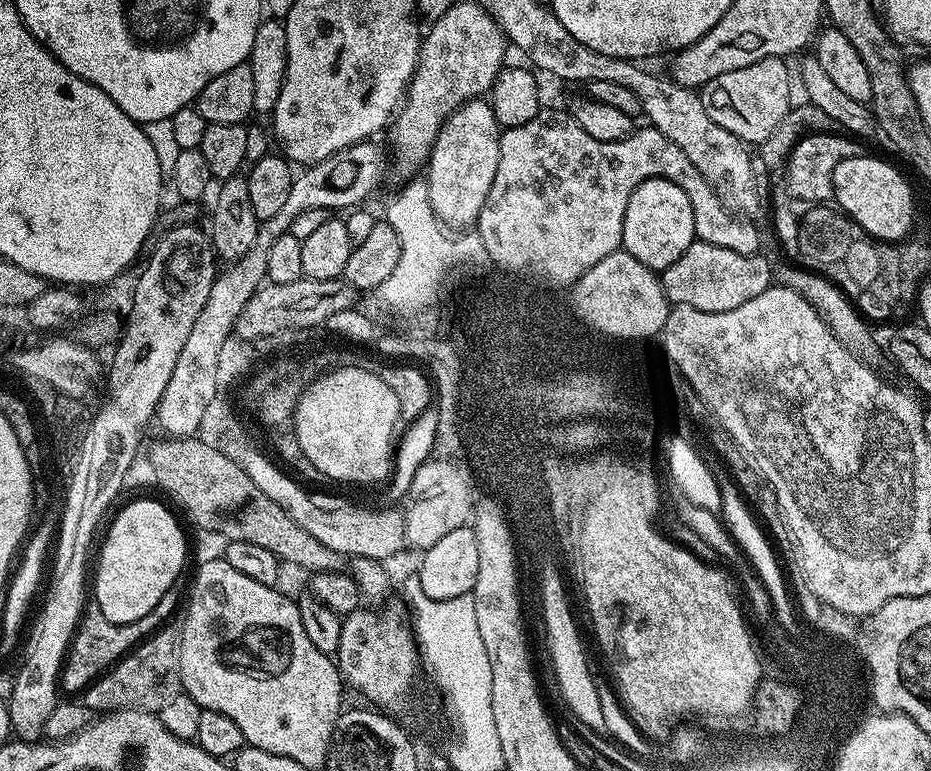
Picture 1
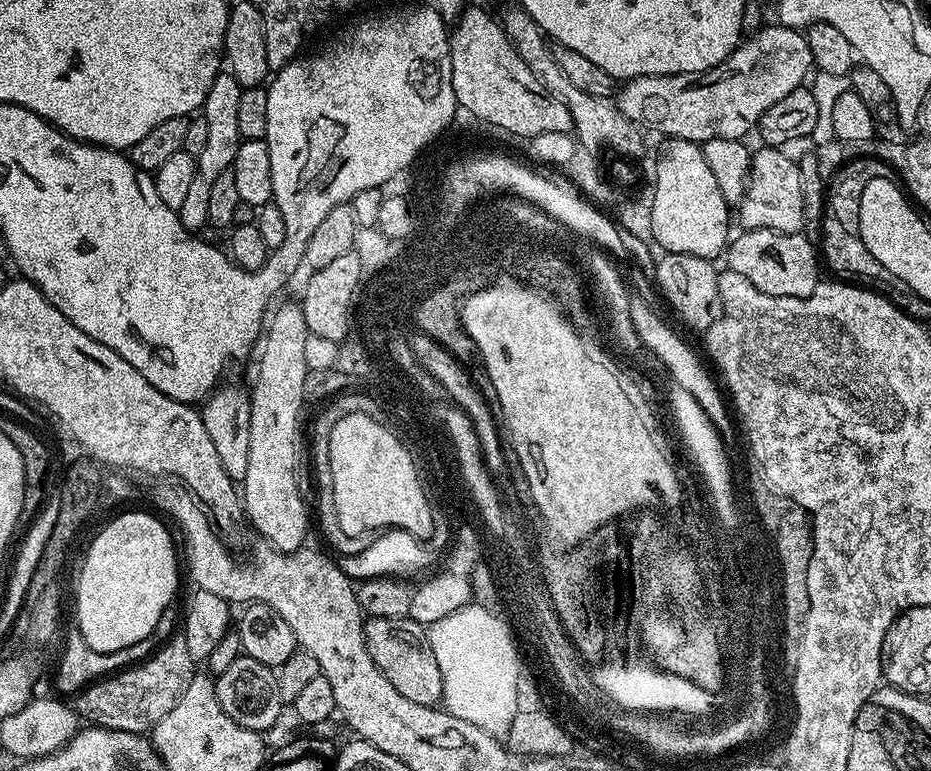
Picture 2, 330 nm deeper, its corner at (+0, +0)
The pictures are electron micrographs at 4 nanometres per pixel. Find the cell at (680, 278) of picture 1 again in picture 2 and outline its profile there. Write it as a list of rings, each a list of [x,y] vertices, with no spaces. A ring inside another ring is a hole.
[[[765,228],[744,230],[741,233],[737,240],[735,237],[727,245],[727,267],[742,274],[742,278],[747,278],[749,282],[754,282],[754,286],[758,286],[762,294],[790,298],[806,298],[814,294],[817,284],[822,280],[822,264],[813,241],[811,244],[800,232],[775,232]]]

